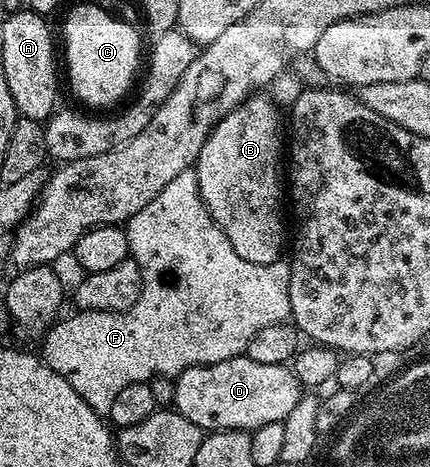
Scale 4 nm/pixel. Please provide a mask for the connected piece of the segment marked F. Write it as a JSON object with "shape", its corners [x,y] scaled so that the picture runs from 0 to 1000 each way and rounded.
{"shape":[[[444,362],[419,370],[412,379],[400,379],[400,388],[391,388],[391,396],[381,396],[381,405],[372,405],[372,413],[363,413],[363,422],[353,422],[353,430],[344,430],[344,439],[335,439],[335,448],[326,448],[326,456],[316,456],[295,469],[288,480],[288,493],[298,516],[302,518],[302,546],[321,561],[330,578],[330,625],[326,627],[326,645],[316,645],[316,653],[307,653],[307,662],[295,666],[193,666],[184,664],[181,675],[163,675],[137,681],[114,709],[105,711],[102,724],[95,728],[98,752],[95,767],[107,771],[107,779],[130,799],[140,799],[140,807],[149,807],[149,816],[158,816],[158,824],[167,824],[167,833],[177,833],[177,842],[186,842],[186,850],[214,874],[226,889],[253,891],[260,876],[260,859],[270,850],[270,842],[279,842],[279,833],[291,833],[295,824],[309,820],[337,820],[365,805],[367,794],[367,657],[377,657],[377,700],[386,707],[386,726],[395,732],[395,752],[405,760],[414,760],[416,779],[435,786],[456,786],[484,777],[509,777],[523,769],[547,769],[551,760],[570,754],[577,730],[586,730],[586,722],[595,722],[595,713],[605,713],[605,704],[614,704],[614,696],[642,696],[644,692],[663,692],[674,683],[674,565],[665,559],[626,563],[623,567],[595,567],[586,559],[567,559],[567,550],[558,550],[558,542],[549,542],[549,533],[540,533],[540,516],[530,516],[526,501],[516,497],[512,480],[488,463],[488,450],[479,443],[477,430],[465,415],[465,396],[460,394],[458,364]]]}

